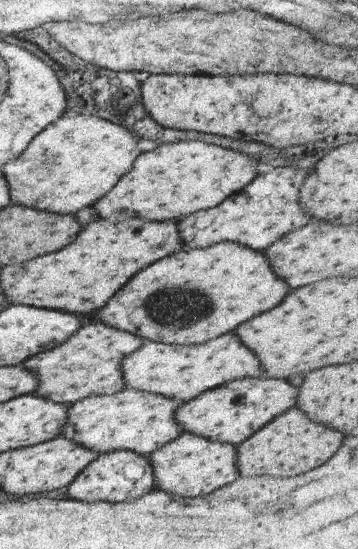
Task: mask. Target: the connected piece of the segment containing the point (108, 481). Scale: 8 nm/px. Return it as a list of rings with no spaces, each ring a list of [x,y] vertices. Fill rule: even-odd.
[[[114,451],[99,455],[67,486],[67,498],[84,502],[128,502],[148,494],[154,486],[154,470],[147,457],[132,451]]]

